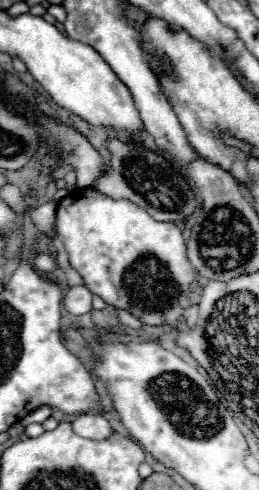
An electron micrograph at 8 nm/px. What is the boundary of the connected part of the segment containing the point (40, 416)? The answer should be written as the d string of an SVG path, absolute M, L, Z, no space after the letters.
M41 406L41 408L33 410L31 414L27 414L27 416L21 420L21 424L23 424L23 426L29 426L29 424L33 424L33 422L45 422L49 416L51 416L51 408L49 408L49 406Z

